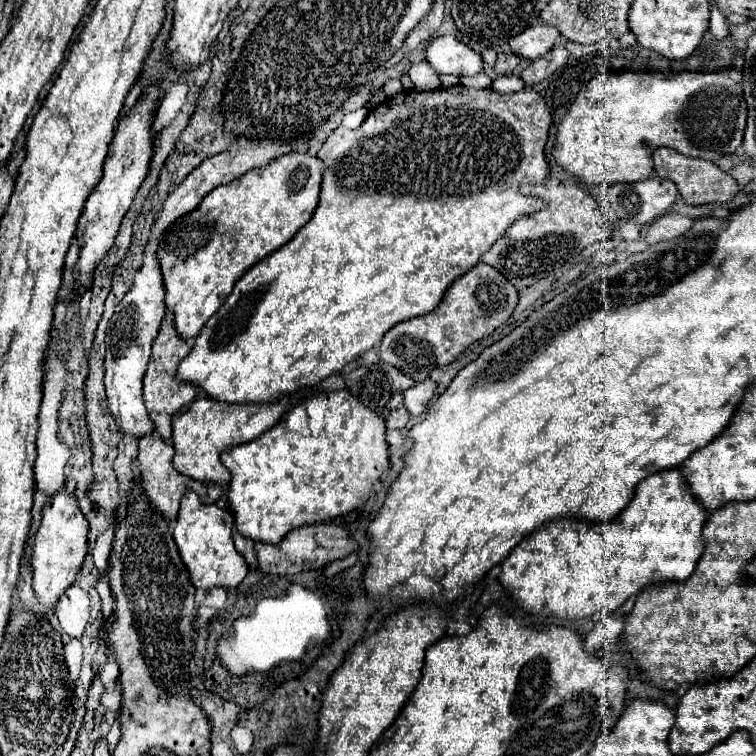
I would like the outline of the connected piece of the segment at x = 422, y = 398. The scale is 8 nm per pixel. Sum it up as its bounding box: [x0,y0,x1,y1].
[404,380,436,416]

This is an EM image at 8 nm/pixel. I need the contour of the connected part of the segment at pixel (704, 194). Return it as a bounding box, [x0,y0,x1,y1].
[654,146,738,206]

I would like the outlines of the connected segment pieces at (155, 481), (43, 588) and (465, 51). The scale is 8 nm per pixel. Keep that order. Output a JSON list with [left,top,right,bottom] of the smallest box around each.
[[138,434,222,520],[30,490,88,610],[426,36,482,76]]

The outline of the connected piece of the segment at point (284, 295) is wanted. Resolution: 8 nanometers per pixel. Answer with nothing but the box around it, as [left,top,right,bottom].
[176,84,552,404]

